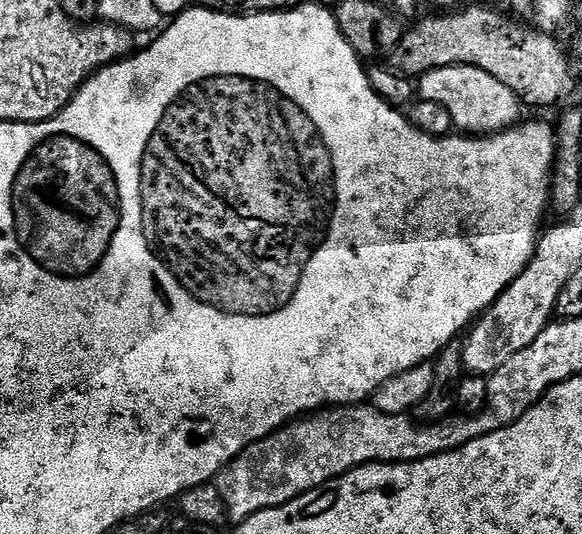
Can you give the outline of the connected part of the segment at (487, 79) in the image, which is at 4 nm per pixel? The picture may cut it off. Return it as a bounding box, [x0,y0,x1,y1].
[418,66,522,136]

